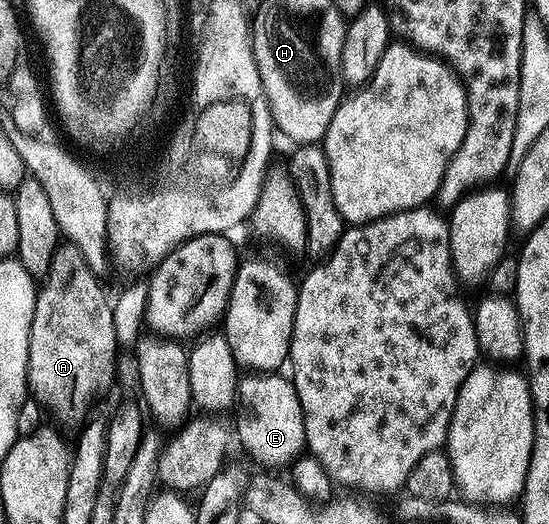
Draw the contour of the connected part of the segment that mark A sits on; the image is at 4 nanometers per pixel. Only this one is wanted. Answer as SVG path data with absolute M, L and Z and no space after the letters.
M68 242L57 247L49 273L37 293L29 335L27 378L32 399L36 400L48 415L50 412L59 423L75 428L74 430L80 429L90 419L89 411L92 410L93 403L112 384L114 387L117 380L119 349L115 338L113 305L110 297L105 297L105 292L97 279L98 273L93 272L91 266L87 266L83 254L79 254L77 247Z

